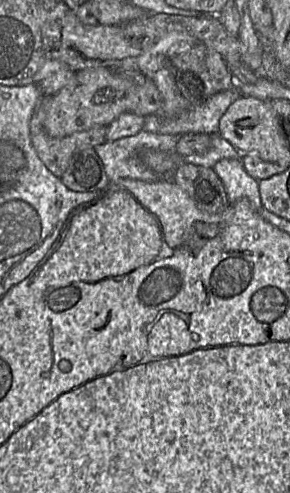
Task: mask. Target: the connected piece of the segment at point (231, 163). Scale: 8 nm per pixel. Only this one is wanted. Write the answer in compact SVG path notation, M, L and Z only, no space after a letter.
M222 159L213 167L226 190L230 204L247 199L252 208L260 214L263 208L259 181L245 171L240 159Z

